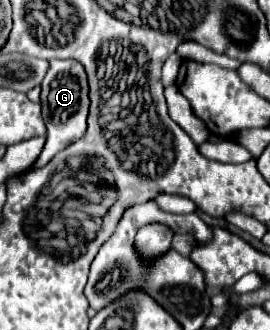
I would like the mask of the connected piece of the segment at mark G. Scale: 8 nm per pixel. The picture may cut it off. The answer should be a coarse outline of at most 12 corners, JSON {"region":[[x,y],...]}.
{"region":[[51,60],[41,84],[45,166],[87,130],[89,86],[75,60]]}

